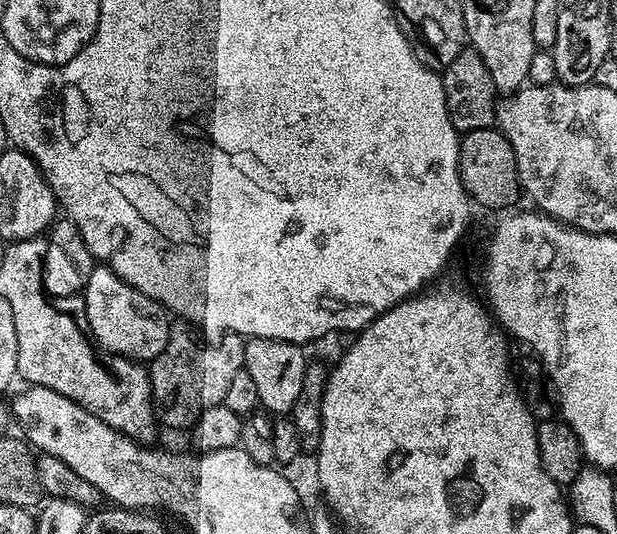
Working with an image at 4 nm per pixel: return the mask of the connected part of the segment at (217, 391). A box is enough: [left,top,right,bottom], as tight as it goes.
[151,322,245,429]

